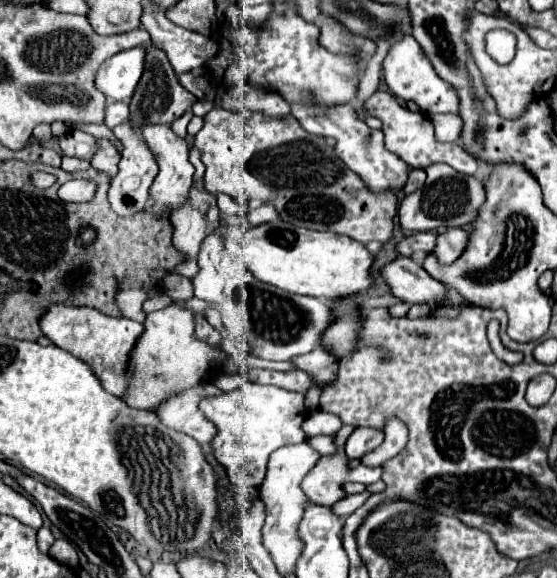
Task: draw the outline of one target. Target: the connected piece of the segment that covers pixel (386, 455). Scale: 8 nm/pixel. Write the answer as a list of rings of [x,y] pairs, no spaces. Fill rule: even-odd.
[[[390,417],[388,421],[386,421],[386,425],[384,425],[384,431],[386,431],[386,439],[384,439],[384,443],[376,449],[376,451],[372,451],[372,453],[368,453],[366,457],[362,457],[362,463],[366,463],[368,467],[372,467],[372,465],[382,465],[384,461],[388,461],[388,459],[392,459],[394,455],[398,455],[404,447],[406,447],[406,439],[408,439],[408,427],[396,417]]]

